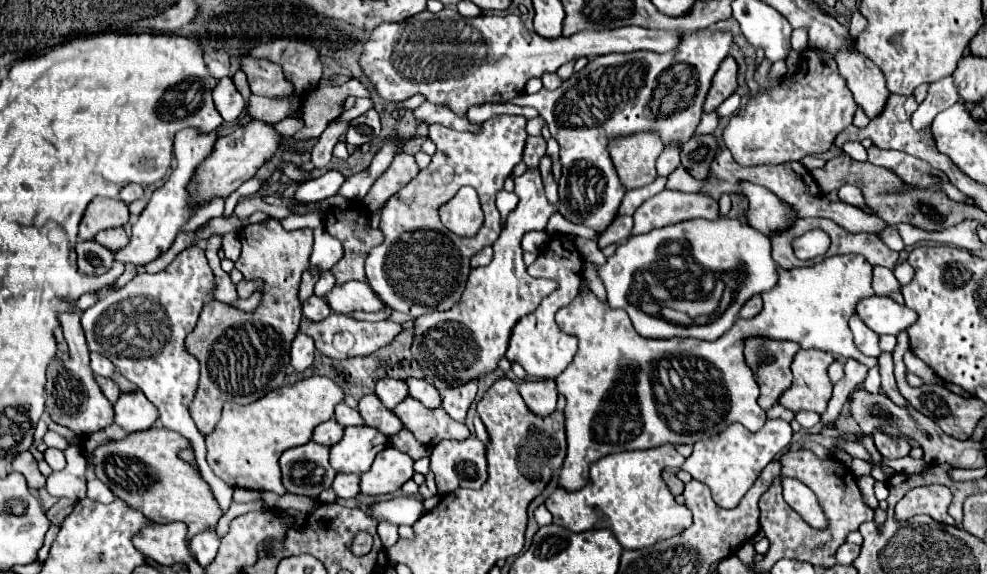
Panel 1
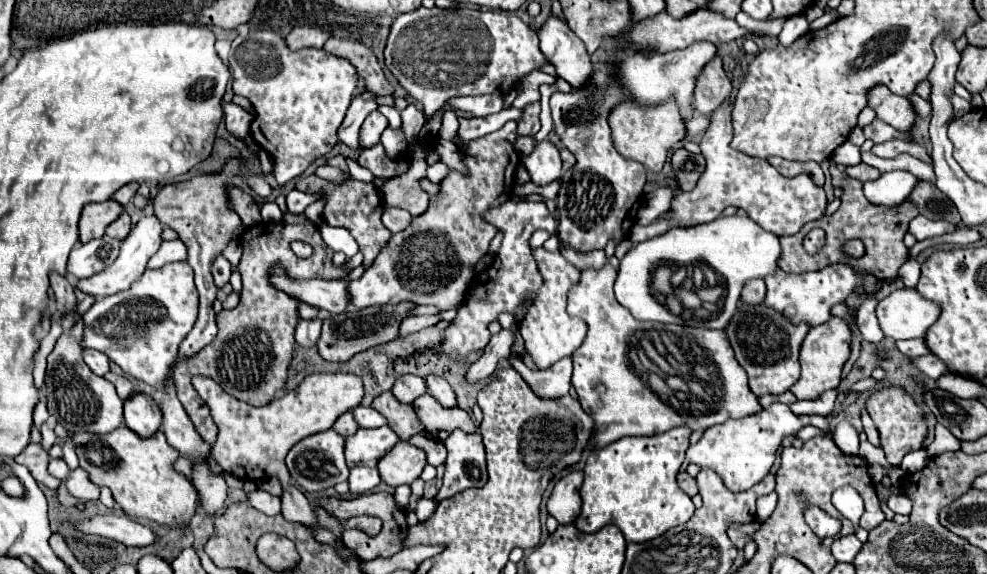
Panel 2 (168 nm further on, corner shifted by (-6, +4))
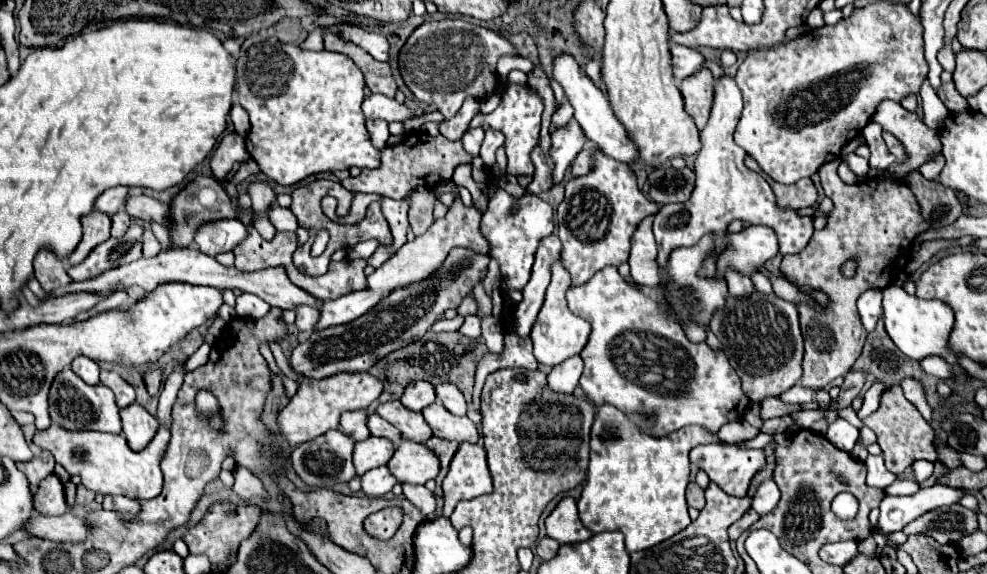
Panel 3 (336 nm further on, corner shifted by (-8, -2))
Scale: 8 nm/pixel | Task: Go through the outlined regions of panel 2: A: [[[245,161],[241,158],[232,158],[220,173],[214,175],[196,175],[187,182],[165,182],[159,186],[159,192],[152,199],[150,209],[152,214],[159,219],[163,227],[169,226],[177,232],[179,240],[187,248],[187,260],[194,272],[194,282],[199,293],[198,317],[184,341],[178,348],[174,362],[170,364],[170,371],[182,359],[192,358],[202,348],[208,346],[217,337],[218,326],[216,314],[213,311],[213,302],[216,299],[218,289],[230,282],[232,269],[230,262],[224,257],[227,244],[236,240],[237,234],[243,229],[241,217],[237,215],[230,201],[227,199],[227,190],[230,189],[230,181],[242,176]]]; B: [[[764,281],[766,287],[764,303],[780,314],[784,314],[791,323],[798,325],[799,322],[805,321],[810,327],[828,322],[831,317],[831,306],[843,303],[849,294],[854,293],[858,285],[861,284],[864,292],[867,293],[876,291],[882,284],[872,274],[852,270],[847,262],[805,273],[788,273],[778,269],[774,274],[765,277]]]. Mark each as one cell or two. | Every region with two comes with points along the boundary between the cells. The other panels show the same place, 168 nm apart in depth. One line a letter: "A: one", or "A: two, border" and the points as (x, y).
A: two, border (222, 253), (216, 254), (210, 264), (212, 282), (217, 289)
B: one

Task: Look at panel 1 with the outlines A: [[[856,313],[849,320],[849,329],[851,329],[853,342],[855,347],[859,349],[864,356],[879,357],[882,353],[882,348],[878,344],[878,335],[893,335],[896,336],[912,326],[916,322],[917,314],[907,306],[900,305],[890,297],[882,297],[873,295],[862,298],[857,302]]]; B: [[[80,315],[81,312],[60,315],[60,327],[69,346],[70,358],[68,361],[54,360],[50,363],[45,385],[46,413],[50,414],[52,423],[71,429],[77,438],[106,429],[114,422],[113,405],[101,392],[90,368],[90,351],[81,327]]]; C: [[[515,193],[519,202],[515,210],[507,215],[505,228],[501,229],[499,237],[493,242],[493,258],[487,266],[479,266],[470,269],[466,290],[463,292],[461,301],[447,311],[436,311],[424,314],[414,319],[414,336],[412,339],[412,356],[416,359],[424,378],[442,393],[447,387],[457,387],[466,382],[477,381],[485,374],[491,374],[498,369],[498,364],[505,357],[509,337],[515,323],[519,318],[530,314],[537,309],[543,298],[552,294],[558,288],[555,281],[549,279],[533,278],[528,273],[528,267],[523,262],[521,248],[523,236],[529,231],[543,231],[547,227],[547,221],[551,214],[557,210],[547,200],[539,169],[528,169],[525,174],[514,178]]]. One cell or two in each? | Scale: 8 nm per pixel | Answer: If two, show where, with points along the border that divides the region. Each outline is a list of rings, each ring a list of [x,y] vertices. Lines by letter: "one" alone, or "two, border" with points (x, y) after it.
A: two, border (856, 313), (868, 327), (878, 334)
B: one
C: one

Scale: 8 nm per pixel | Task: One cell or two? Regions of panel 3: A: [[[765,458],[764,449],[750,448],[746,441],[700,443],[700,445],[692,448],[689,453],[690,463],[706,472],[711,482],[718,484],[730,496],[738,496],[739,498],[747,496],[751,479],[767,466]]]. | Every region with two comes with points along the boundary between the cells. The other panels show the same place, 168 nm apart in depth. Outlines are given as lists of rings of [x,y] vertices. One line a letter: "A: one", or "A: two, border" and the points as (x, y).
A: one

